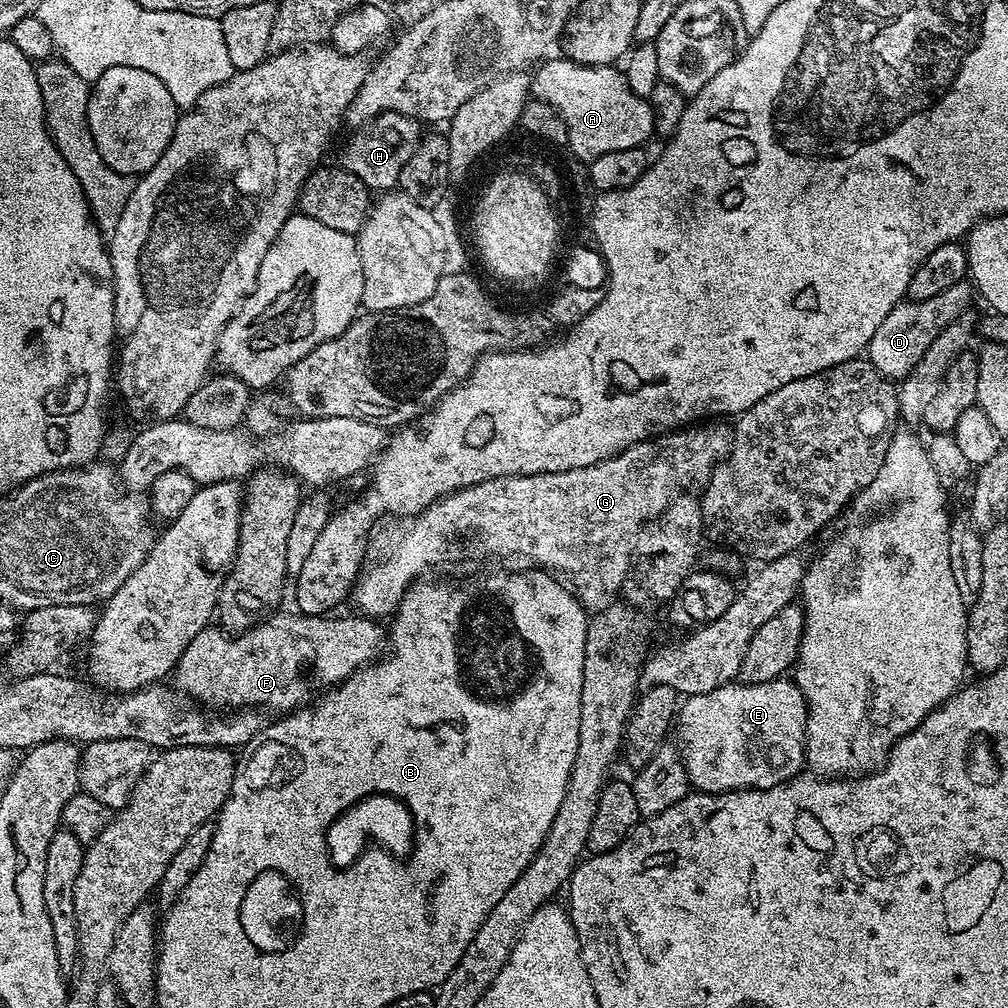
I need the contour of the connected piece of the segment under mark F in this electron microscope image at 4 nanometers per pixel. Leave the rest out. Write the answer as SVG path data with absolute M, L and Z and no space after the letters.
M363 614L280 615L269 615L261 619L253 628L249 628L247 632L239 634L229 634L216 626L203 628L198 638L194 638L190 646L186 646L182 658L176 663L175 687L195 700L197 704L212 710L277 708L277 713L288 714L309 699L308 692L314 691L315 688L327 690L342 683L346 678L350 678L350 674L354 674L360 668L367 668L369 664L381 659L386 648L385 629L380 629L375 619Z

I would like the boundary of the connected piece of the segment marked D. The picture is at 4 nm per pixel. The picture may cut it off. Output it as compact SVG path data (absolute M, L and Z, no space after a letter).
M961 282L950 286L950 290L942 290L942 294L934 294L934 298L926 298L925 300L905 299L896 304L894 310L890 310L890 314L886 314L886 318L882 318L882 326L878 326L878 330L874 330L874 338L870 338L866 349L866 359L889 380L893 382L902 381L914 370L915 364L923 358L934 338L938 334L942 334L943 328L954 322L964 312L969 311L970 304L968 303L971 302L972 296L974 297L973 285L968 282Z

